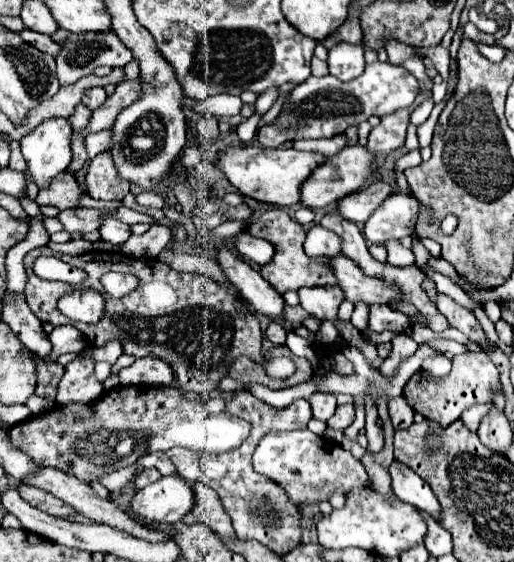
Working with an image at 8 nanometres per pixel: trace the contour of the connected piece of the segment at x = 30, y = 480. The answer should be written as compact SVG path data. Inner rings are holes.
M38 467L36 473L26 475L26 477L22 479L22 483L24 483L24 485L38 487L38 489L42 489L42 491L46 491L46 493L52 493L54 497L58 497L60 501L66 501L68 505L72 505L74 509L78 509L78 513L90 517L92 521L106 523L106 525L110 525L110 527L118 527L118 529L128 531L128 533L134 533L134 535L138 535L138 537L142 537L142 539L146 539L146 541L164 541L164 539L172 539L172 537L168 537L168 535L164 535L164 533L160 533L160 531L146 529L146 527L142 527L140 523L132 521L132 519L130 519L120 507L116 507L112 501L108 501L108 499L100 499L88 483L78 481L74 475L62 473L60 469L54 469L54 467Z

